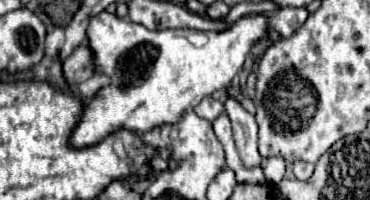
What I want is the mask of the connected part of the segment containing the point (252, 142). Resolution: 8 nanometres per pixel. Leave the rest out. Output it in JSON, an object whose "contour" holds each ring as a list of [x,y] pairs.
{"contour":[[[226,99],[226,113],[232,121],[234,141],[238,155],[244,163],[244,167],[260,167],[262,157],[258,153],[258,125],[254,115],[250,115],[242,105],[238,105],[234,99]]]}

